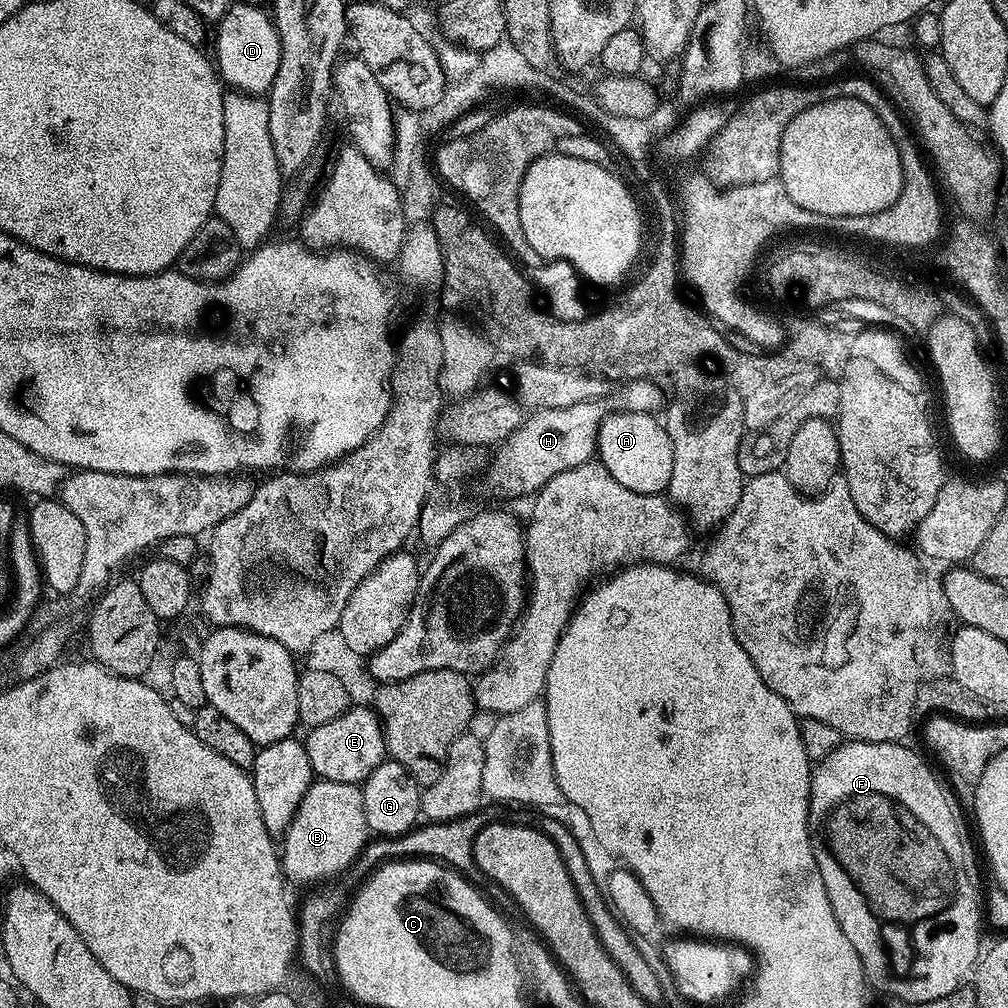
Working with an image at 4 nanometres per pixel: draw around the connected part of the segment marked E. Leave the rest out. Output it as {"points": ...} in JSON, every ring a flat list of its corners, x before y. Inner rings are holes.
{"points":[[352,706,334,722,311,729,302,743,310,758,313,773,319,779,359,785,386,759,384,726,380,717,368,706]]}

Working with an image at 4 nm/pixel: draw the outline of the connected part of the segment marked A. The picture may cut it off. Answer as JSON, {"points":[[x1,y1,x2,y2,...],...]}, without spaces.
{"points":[[612,412,602,422,602,426,598,430,598,438,596,439,596,456,601,464,606,466,606,470,610,470,610,475,622,482,622,486,626,486,626,490,634,490,638,494,664,494,668,491,668,483,670,482,670,474,674,470,674,450,670,446,670,438,668,432,664,429,663,423,655,415,647,412]]}

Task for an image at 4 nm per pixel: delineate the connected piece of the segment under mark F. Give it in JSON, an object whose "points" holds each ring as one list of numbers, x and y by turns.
{"points":[[845,739,836,747,826,759,819,761,812,769,812,781,810,782,810,798,808,799,808,833,812,836,812,849,814,850,814,858,818,862,818,870,822,874,822,882,828,891,830,898,830,906,834,918,838,918,838,926,842,926,842,934,846,934,850,946,854,946,854,950,858,954,858,958,864,967,864,975,871,987,876,988,880,992,886,992,889,997,896,997,899,1000,904,1000,909,1006,923,1006,926,1002,937,1000,938,998,946,998,946,994,954,994,965,983,964,980,973,975,974,969,977,967,978,961,982,956,982,947,980,948,980,920,982,924,982,888,980,892,980,872,976,869,976,860,970,853,964,849,964,840,960,837,960,824,956,821,956,816,952,813,952,804,948,801,948,796,944,793,942,785,936,781,934,773,928,769,928,764,915,752,912,748,904,748,903,743,897,742,894,744,887,744,886,742,866,742,865,740,850,740]]}

